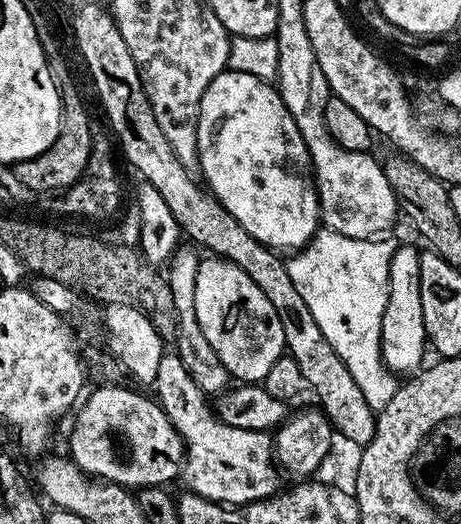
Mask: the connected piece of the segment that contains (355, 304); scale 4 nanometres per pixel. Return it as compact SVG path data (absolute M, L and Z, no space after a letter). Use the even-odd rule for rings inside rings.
M319 229L304 249L295 250L285 260L288 276L312 311L321 333L348 367L375 413L392 401L392 393L396 393L400 385L382 361L382 322L390 292L388 269L395 246L395 240L390 237L357 239Z

